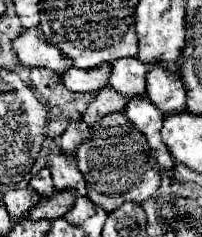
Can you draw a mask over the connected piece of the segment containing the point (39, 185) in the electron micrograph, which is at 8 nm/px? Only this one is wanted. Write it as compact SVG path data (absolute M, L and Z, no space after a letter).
M48 168L40 170L40 174L30 182L30 186L32 186L36 192L40 192L40 196L44 196L44 198L48 198L48 196L52 196L52 194L56 192L56 188L54 188L54 184L52 184L52 174L48 172Z

